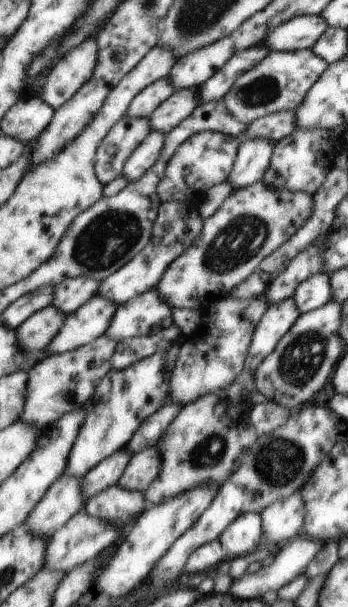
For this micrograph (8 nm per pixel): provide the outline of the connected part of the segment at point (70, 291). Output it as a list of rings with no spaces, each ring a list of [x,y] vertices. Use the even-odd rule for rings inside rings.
[[[87,276],[65,279],[61,284],[55,286],[52,305],[57,310],[71,315],[99,294],[101,283],[99,280],[91,277],[87,278]]]

